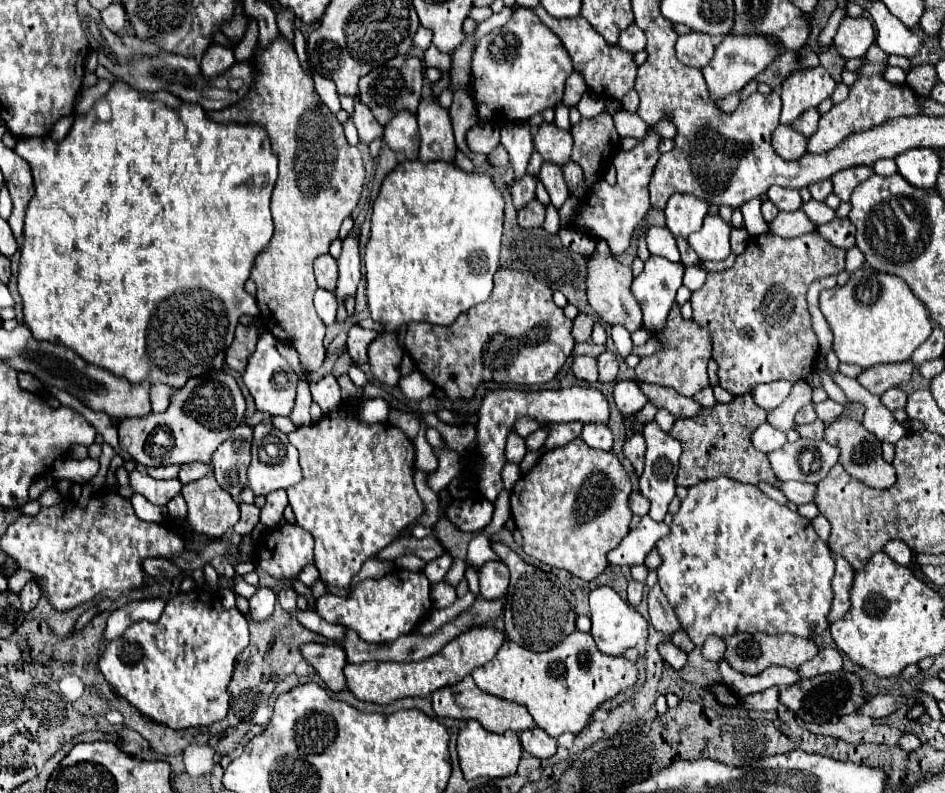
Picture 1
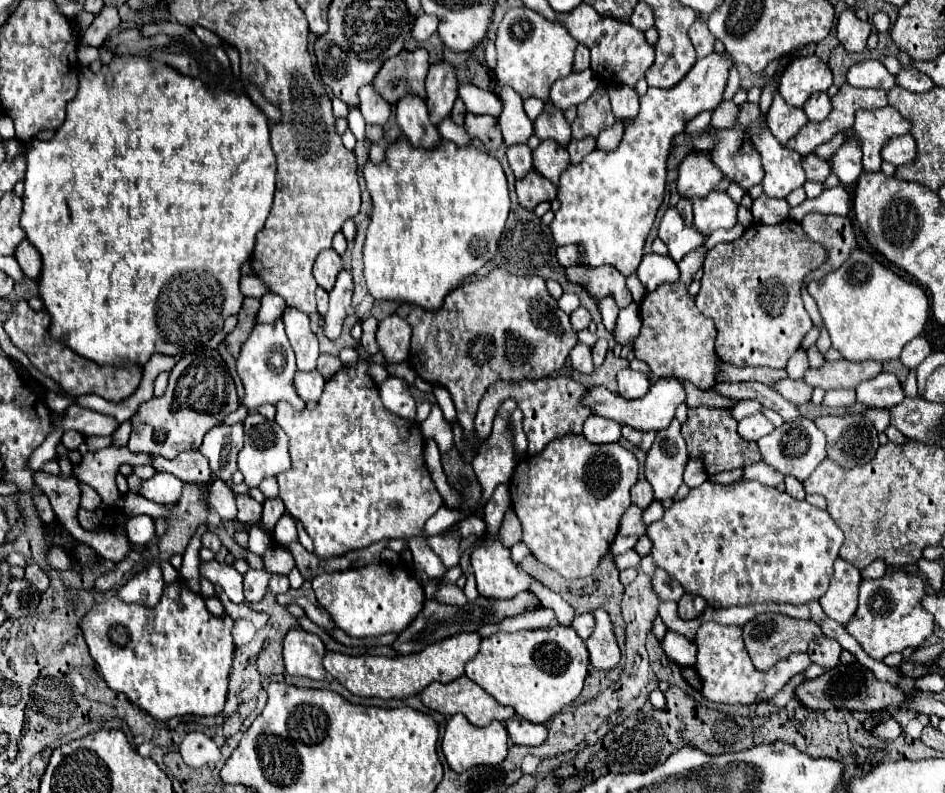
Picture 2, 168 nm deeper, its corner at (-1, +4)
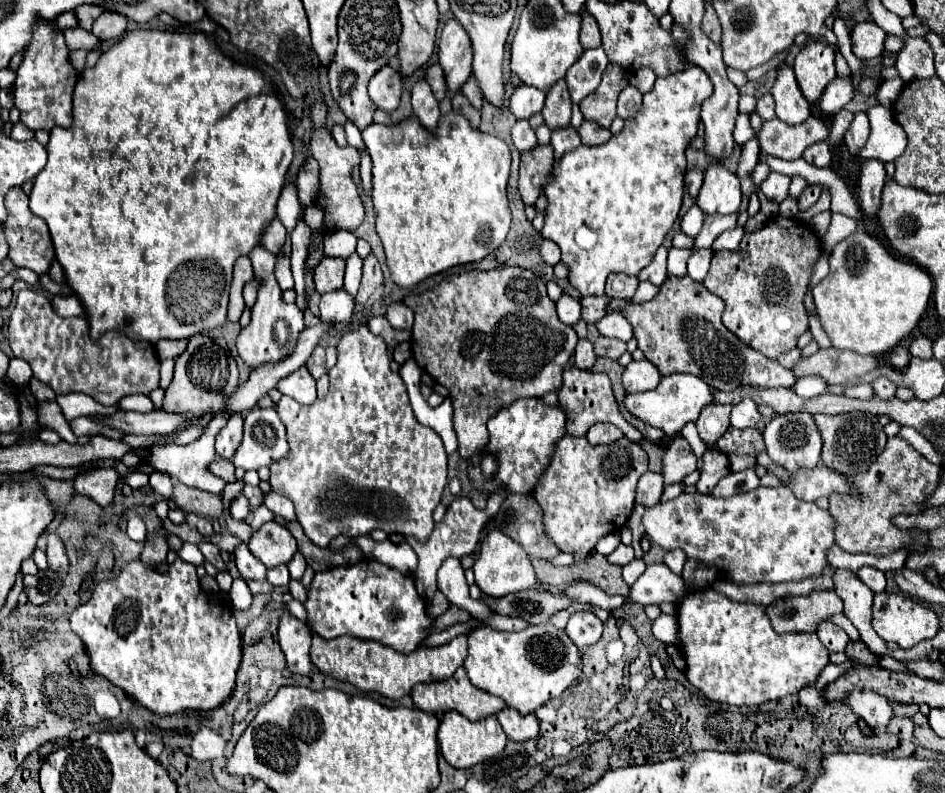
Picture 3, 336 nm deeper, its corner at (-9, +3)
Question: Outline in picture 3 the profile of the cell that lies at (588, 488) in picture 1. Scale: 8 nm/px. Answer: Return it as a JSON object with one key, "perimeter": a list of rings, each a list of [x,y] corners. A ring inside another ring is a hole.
{"perimeter":[[[565,436],[557,442],[553,460],[533,492],[545,512],[545,532],[561,552],[569,552],[575,556],[575,562],[583,562],[593,552],[593,546],[601,536],[619,532],[627,522],[635,506],[635,486],[643,472],[647,472],[647,454],[637,442],[631,442],[625,436],[607,446],[591,446],[585,438]]]}

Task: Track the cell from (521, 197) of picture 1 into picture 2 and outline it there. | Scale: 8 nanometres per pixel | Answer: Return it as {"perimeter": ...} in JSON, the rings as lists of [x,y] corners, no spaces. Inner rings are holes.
{"perimeter":[[[511,145],[507,149],[507,159],[509,159],[509,165],[517,179],[523,179],[533,169],[531,149],[527,145]]]}

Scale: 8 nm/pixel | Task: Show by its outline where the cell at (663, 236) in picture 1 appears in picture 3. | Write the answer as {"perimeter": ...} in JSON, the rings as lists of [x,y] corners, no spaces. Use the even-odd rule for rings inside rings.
{"perimeter":[[[693,206],[681,220],[681,230],[687,234],[687,236],[697,236],[699,230],[701,230],[701,224],[703,224],[703,212],[701,208]]]}

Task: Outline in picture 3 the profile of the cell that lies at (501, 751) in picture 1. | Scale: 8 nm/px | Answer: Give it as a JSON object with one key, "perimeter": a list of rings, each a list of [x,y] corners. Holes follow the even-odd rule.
{"perimeter":[[[449,710],[441,716],[441,724],[437,730],[437,742],[439,742],[443,758],[453,768],[471,768],[487,758],[501,754],[505,744],[507,744],[507,736],[505,736],[505,732],[501,732],[501,724],[497,724],[495,716],[487,716],[483,720],[471,722],[465,716]]]}

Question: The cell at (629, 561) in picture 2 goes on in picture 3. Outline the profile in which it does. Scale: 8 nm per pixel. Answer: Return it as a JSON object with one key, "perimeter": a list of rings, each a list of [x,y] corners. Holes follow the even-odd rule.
{"perimeter":[[[619,544],[611,554],[607,554],[607,560],[611,564],[619,564],[619,566],[625,566],[627,560],[633,558],[633,546],[625,546],[625,544]]]}

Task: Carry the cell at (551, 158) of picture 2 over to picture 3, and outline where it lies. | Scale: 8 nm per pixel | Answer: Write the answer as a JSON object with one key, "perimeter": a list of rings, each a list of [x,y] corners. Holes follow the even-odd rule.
{"perimeter":[[[573,126],[555,128],[553,136],[551,136],[551,142],[553,142],[553,148],[555,148],[555,158],[559,158],[561,154],[581,146],[581,138],[579,138],[579,134]]]}

